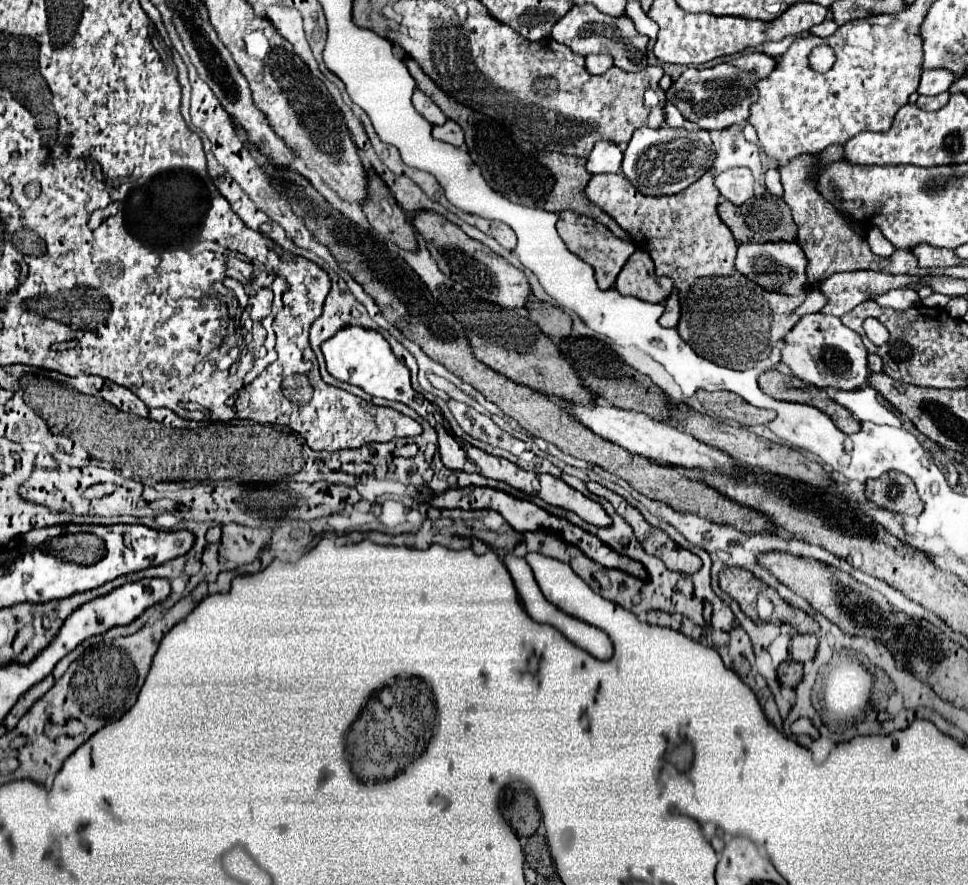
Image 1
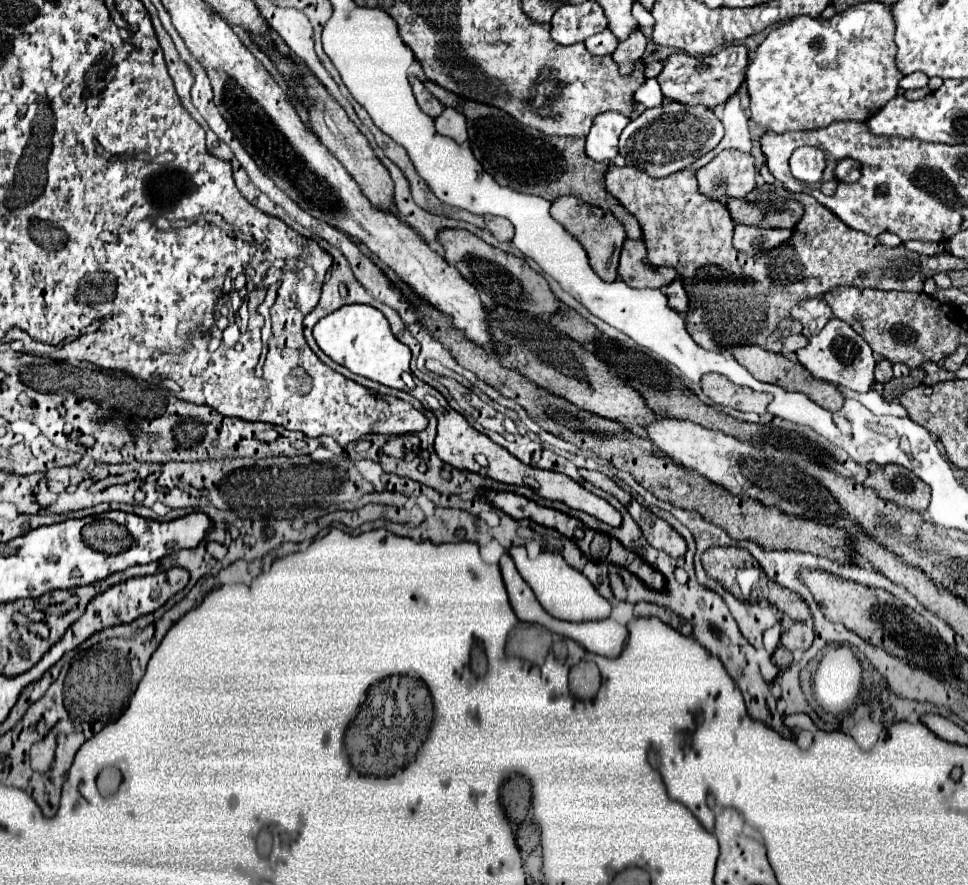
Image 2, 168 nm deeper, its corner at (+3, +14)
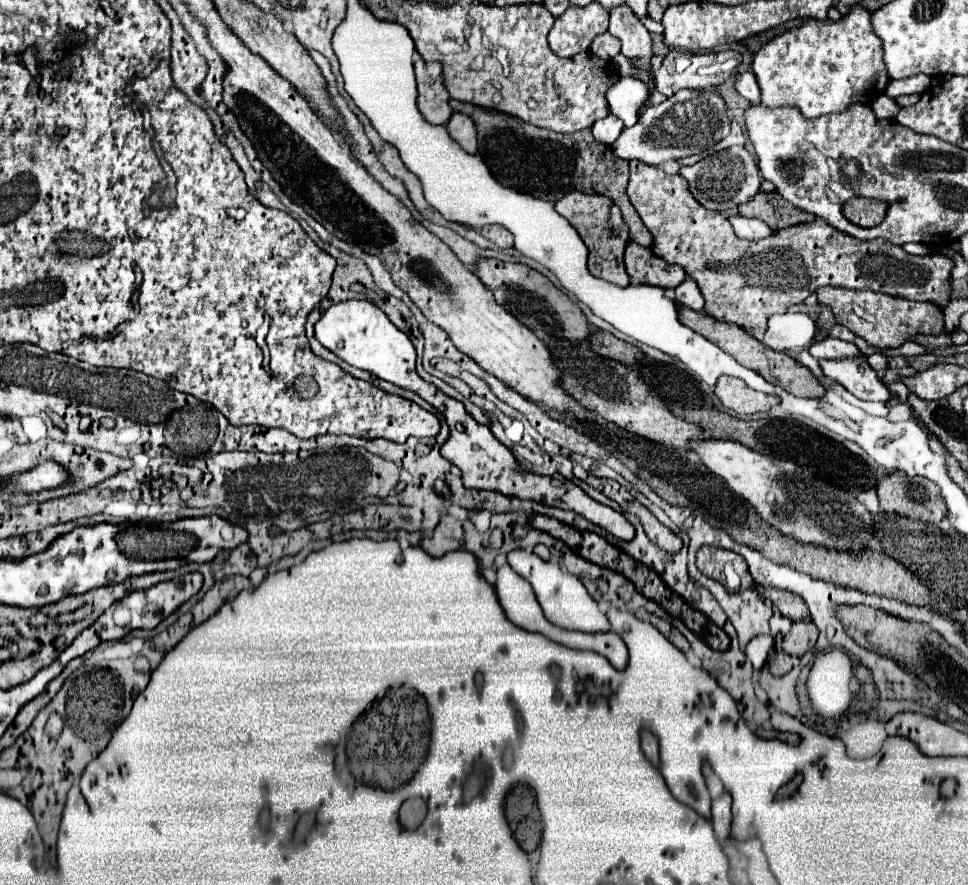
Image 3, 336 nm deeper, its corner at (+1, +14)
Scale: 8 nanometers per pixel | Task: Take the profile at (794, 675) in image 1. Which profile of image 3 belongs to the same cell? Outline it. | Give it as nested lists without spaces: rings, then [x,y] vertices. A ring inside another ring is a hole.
[[[779,653],[769,663],[769,670],[775,676],[782,676],[788,673],[793,667],[792,659],[785,653]]]

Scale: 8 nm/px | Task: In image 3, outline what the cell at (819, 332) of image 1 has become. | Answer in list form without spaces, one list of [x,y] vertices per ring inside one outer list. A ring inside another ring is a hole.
[[[820,360],[826,378],[842,384],[860,400],[888,402],[890,392],[880,382],[876,372],[862,360]]]

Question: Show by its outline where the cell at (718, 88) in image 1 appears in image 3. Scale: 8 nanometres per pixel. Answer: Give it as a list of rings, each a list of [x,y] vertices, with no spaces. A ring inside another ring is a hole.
[[[670,50],[668,56],[662,60],[662,66],[654,72],[656,90],[662,92],[666,98],[670,98],[672,94],[676,94],[682,88],[700,90],[700,88],[708,88],[708,86],[718,86],[736,74],[738,64],[740,64],[740,54],[732,52],[732,50],[710,52],[710,54],[688,54],[688,52]]]

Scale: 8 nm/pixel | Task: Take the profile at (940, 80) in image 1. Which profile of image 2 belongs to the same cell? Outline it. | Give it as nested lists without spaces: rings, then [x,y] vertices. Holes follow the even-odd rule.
[[[912,72],[900,80],[900,88],[910,90],[910,88],[924,88],[928,84],[928,76],[924,72]]]

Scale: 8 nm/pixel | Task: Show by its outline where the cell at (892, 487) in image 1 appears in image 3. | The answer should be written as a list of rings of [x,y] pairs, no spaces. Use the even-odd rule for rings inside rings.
[[[894,472],[878,482],[880,510],[886,514],[902,514],[910,520],[938,524],[948,516],[940,488],[926,478],[910,478],[904,472]]]

